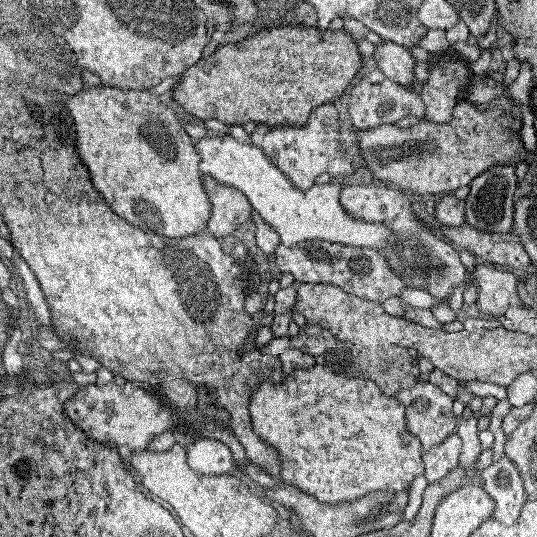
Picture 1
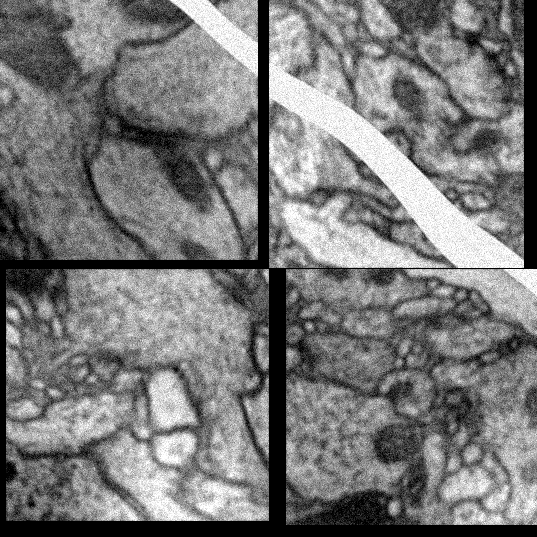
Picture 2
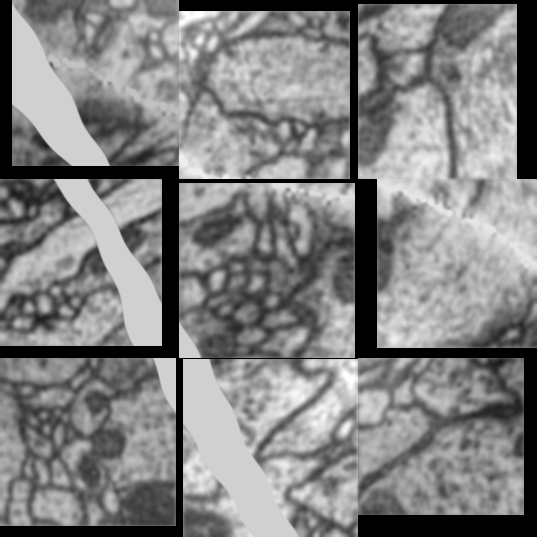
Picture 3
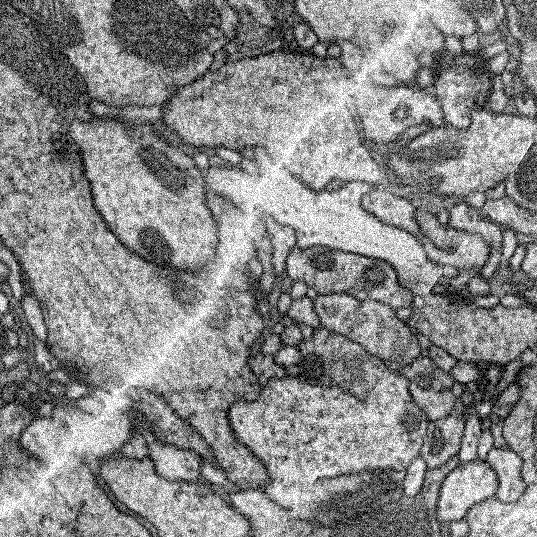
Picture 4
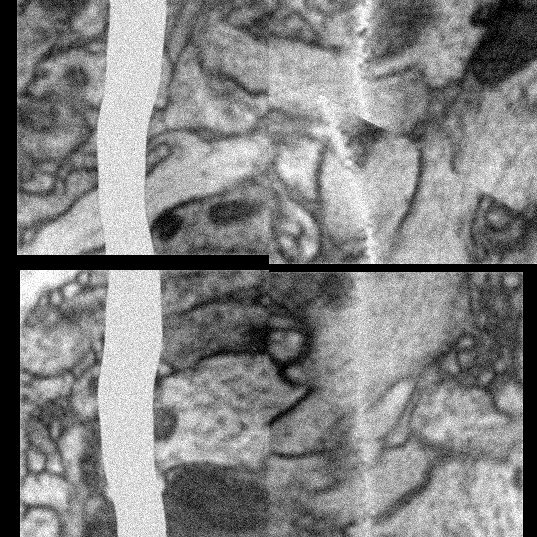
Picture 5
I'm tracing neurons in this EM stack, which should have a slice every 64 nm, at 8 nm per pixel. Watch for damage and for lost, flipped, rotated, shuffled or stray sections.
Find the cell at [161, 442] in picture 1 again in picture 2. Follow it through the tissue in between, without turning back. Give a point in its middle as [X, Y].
[140, 425]

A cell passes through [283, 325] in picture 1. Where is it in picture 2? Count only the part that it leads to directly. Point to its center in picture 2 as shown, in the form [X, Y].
[292, 335]

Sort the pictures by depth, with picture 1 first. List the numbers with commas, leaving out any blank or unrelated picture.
1, 4, 3, 5, 2

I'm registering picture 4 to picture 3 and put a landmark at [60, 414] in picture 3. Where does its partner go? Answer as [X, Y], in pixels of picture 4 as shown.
[464, 391]

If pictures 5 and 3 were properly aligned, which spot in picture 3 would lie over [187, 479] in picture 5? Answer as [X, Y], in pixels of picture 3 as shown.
[138, 499]

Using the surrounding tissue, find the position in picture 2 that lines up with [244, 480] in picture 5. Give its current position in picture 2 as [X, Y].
[312, 517]

